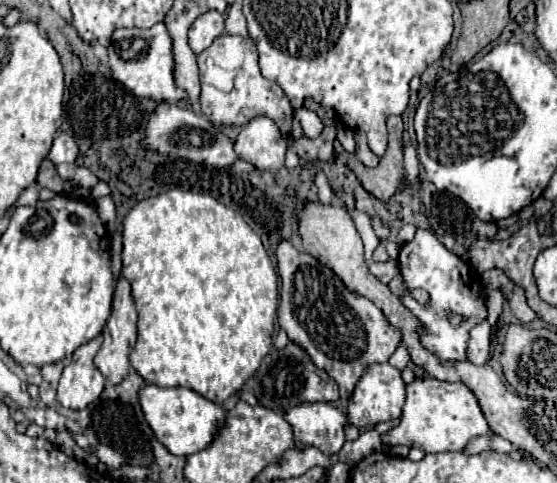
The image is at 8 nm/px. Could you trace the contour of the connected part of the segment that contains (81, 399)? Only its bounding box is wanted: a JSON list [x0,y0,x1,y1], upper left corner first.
[58,336,106,410]

